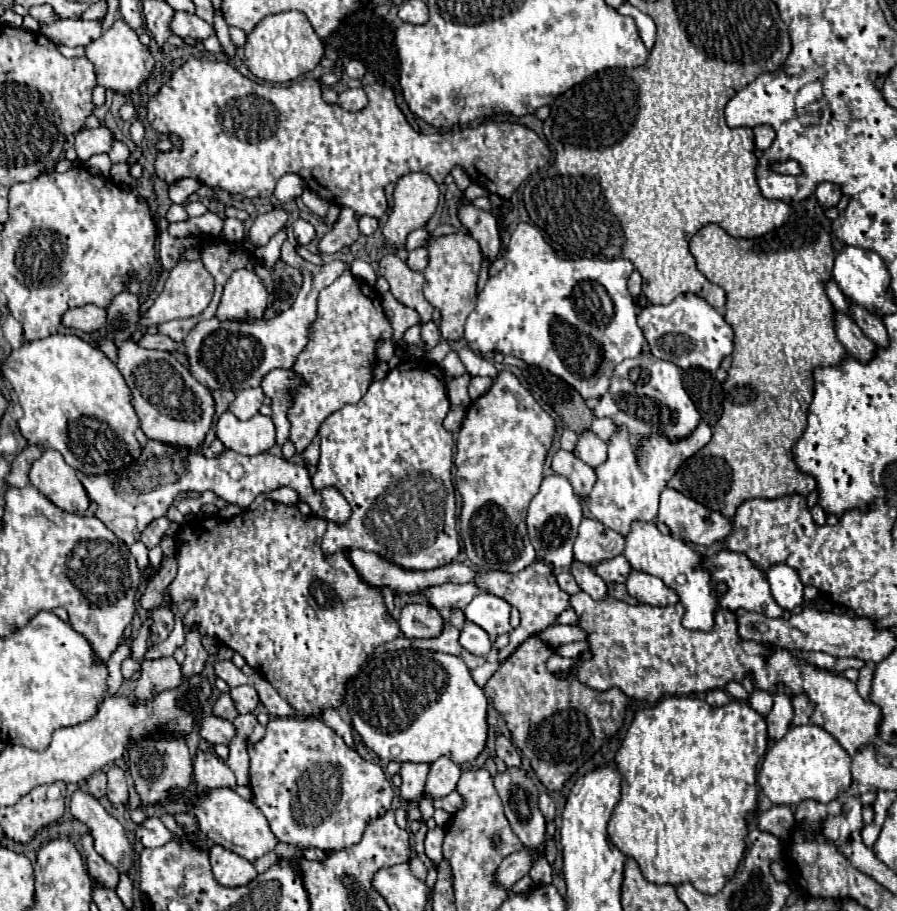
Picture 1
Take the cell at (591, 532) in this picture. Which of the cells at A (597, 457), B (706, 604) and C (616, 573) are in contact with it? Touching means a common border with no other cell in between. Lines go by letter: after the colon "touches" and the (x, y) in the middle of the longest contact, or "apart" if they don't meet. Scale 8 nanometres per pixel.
A: apart
B: touches (623, 546)
C: touches (607, 559)

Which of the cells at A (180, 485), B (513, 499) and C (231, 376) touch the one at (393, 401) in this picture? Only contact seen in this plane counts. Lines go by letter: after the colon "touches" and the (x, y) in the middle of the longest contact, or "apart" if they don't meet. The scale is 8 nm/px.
A: touches (341, 495)
B: touches (457, 526)
C: apart

